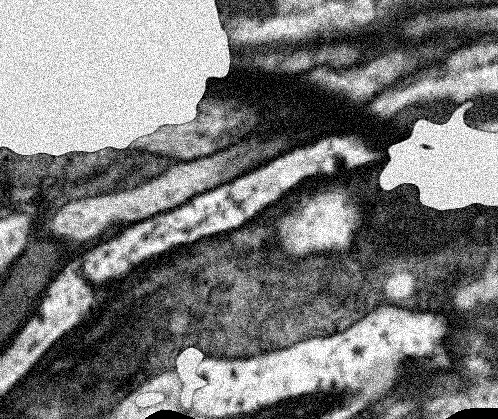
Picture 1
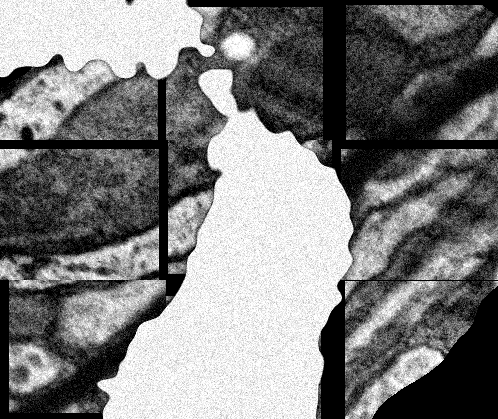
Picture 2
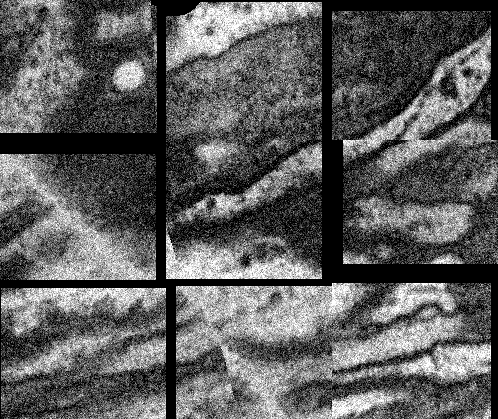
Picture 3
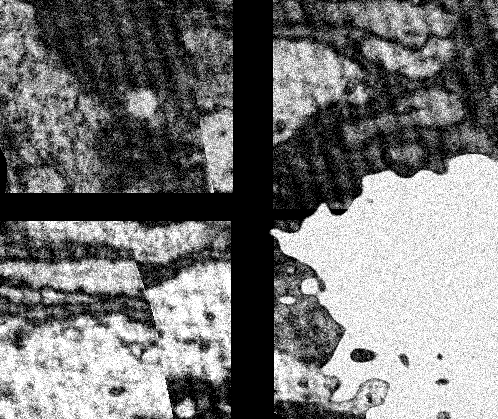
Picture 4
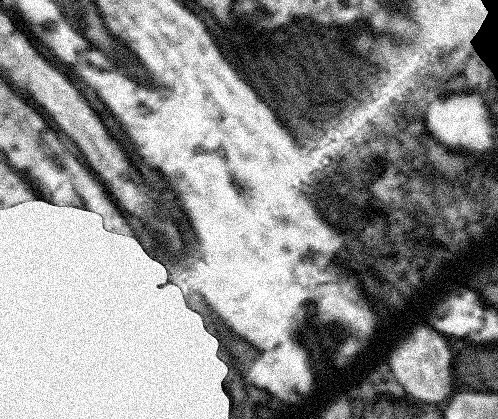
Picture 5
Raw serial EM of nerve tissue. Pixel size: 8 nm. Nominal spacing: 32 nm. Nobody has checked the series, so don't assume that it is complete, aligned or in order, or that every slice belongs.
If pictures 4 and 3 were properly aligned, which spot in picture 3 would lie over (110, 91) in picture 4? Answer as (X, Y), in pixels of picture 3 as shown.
(101, 94)

